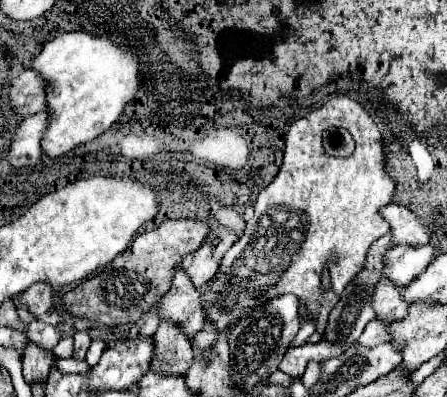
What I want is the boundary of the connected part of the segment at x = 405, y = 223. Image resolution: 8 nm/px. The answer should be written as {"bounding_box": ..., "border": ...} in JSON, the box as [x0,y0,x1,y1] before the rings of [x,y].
{"bounding_box":[381,204,431,246],"border":[[[387,204],[381,208],[383,218],[391,224],[393,246],[395,244],[427,244],[431,230],[425,220],[421,220],[415,212],[411,212],[403,204]]]}

